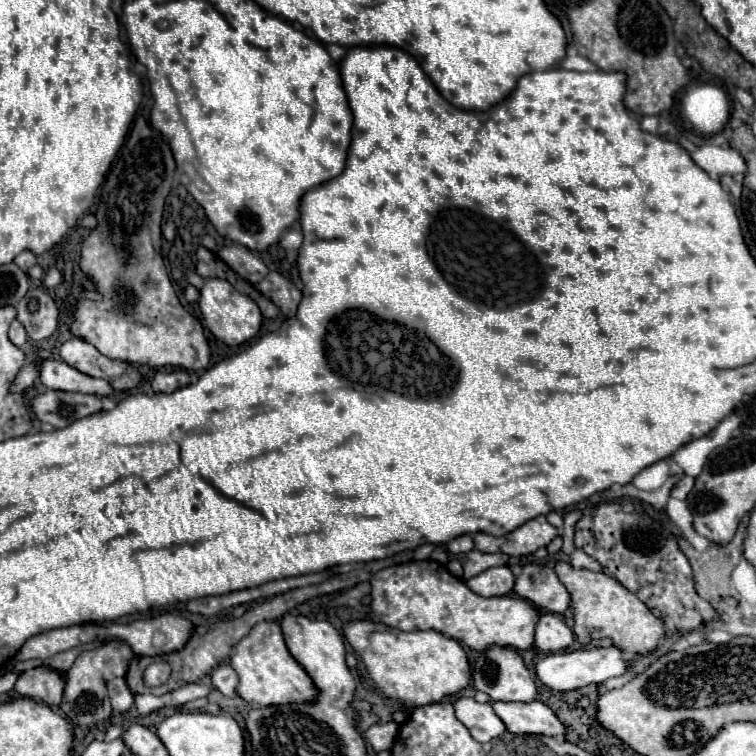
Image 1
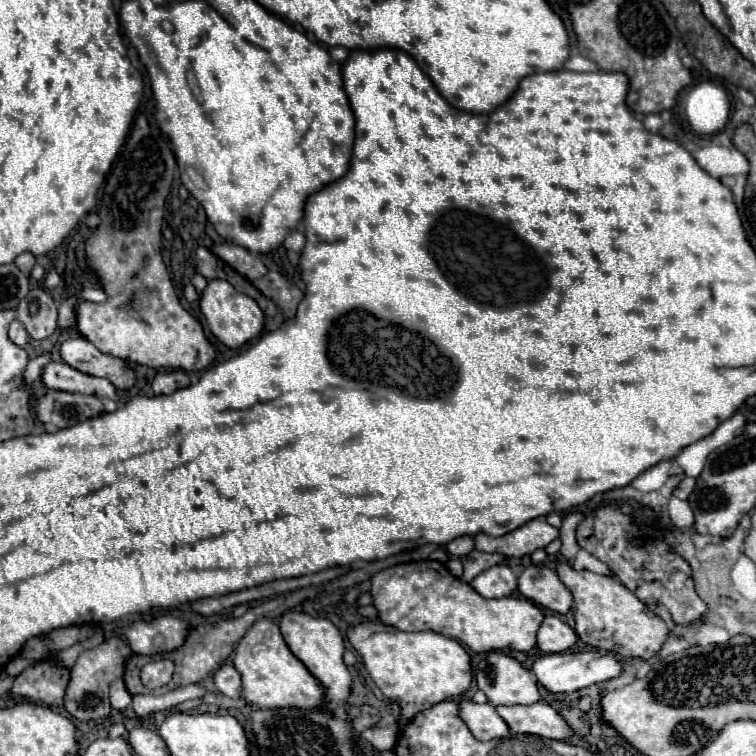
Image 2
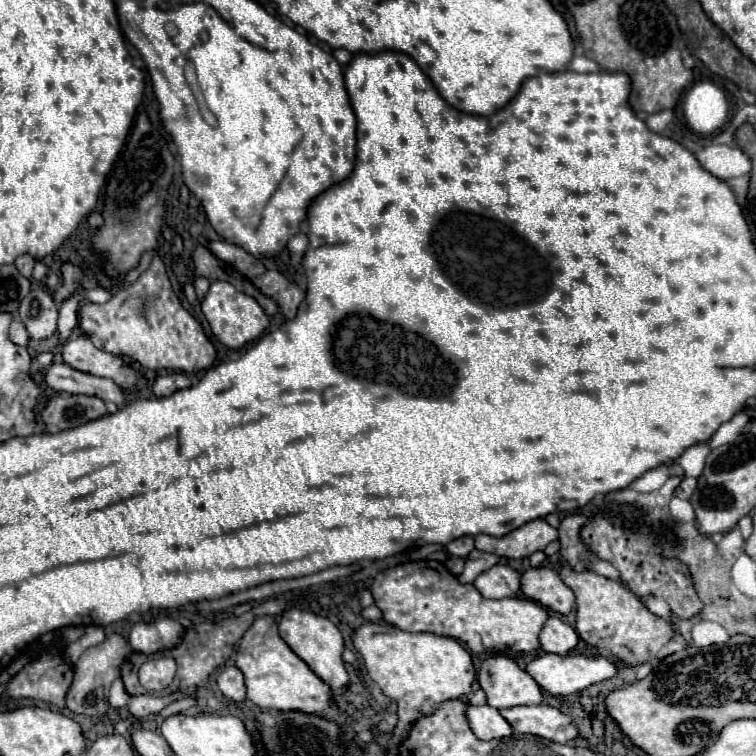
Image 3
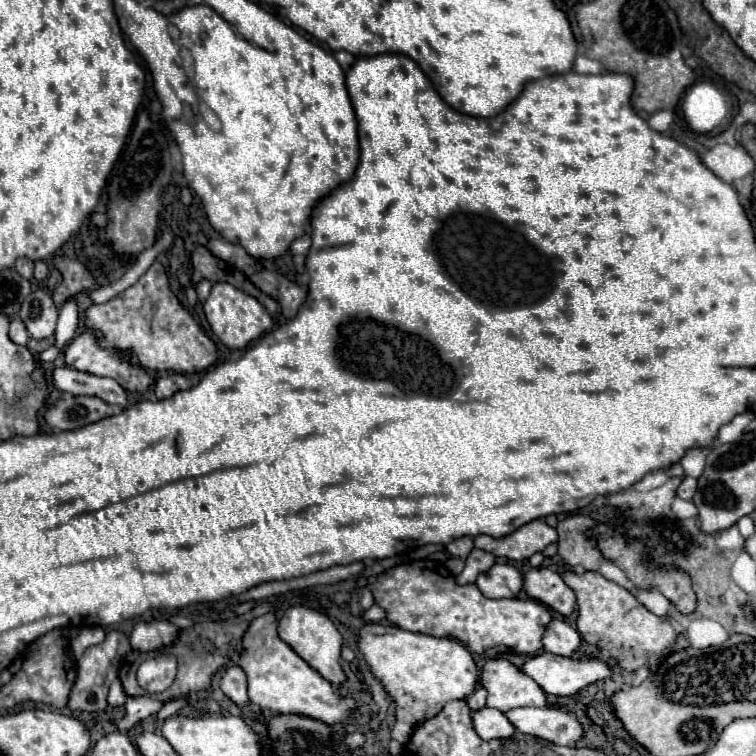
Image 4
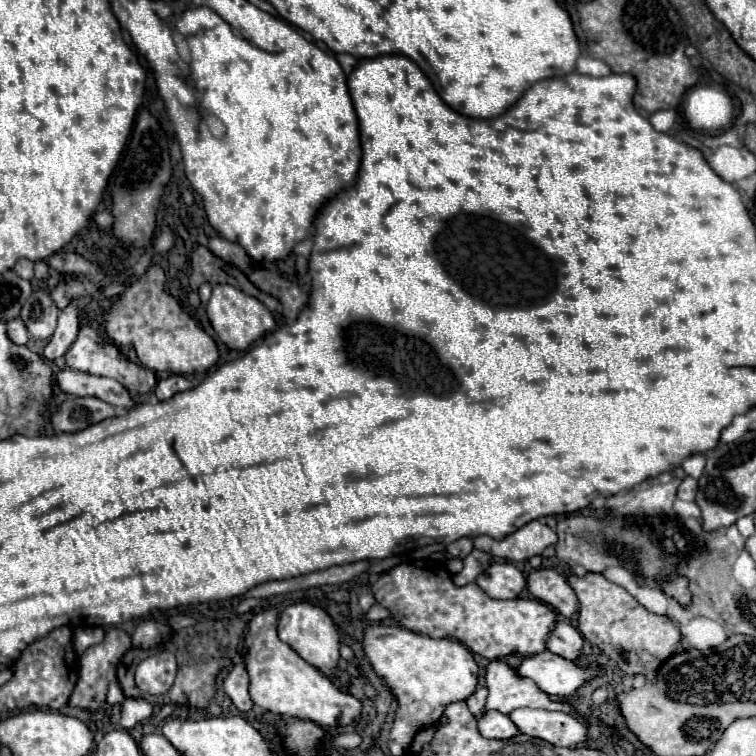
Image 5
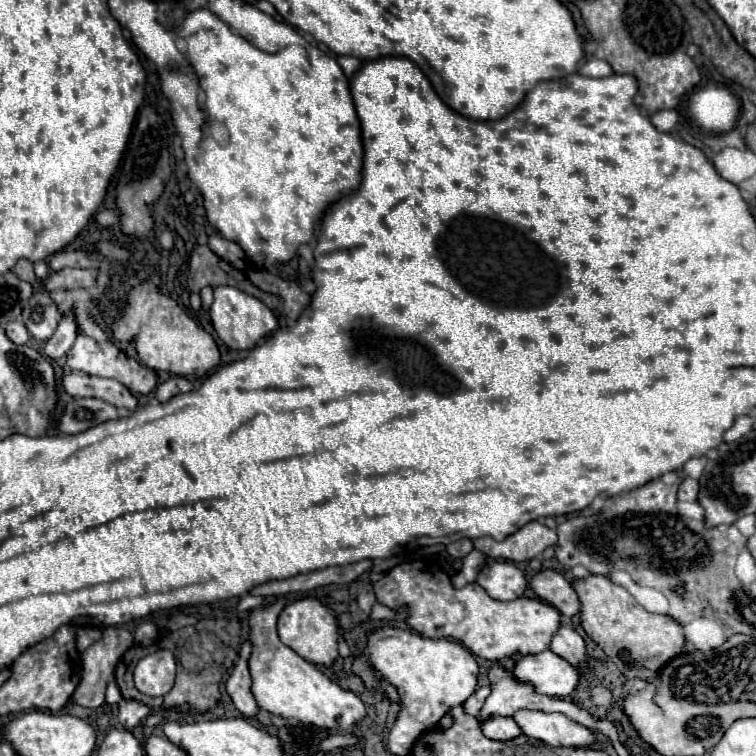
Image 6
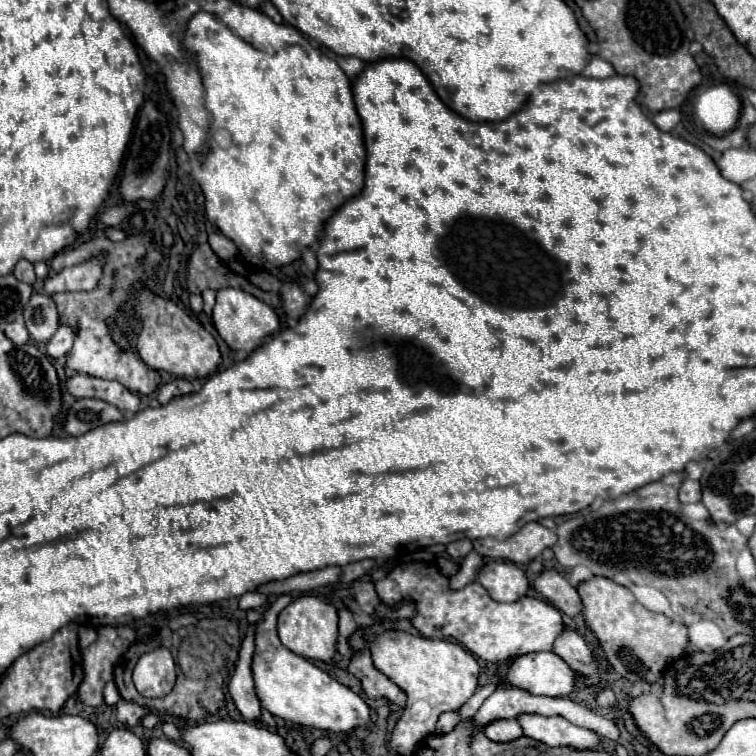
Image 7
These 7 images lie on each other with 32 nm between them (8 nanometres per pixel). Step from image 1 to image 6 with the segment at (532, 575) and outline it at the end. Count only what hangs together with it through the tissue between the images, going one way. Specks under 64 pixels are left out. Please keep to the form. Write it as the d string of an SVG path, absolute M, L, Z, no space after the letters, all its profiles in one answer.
M540 570L530 580L530 590L554 606L564 616L574 616L580 612L580 600L572 584L556 570Z

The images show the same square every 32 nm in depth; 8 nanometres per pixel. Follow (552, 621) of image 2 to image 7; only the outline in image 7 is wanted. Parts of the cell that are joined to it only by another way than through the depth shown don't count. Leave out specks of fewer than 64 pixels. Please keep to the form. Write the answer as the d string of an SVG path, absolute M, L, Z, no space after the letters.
M564 628L562 634L554 640L552 652L558 654L564 662L568 662L574 672L582 674L586 678L586 684L598 682L598 670L596 670L592 652L586 646L584 638L580 634L576 634L574 630Z

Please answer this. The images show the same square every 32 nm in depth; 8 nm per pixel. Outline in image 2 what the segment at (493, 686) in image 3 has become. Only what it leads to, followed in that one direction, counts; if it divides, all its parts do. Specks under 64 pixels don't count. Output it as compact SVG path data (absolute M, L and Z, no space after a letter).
M490 650L484 658L484 662L478 662L476 670L474 670L474 680L478 684L478 688L488 696L488 702L492 706L498 704L534 704L540 700L538 694L538 686L534 680L534 674L530 670L526 670L520 660L516 660L512 654L504 652L504 650Z

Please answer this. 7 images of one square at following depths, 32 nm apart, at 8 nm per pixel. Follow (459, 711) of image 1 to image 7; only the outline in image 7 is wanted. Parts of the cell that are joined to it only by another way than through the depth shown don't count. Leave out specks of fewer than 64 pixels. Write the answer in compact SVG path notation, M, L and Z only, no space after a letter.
M512 718L510 720L494 720L494 722L486 724L482 732L494 742L510 742L510 740L516 740L522 736L522 728Z

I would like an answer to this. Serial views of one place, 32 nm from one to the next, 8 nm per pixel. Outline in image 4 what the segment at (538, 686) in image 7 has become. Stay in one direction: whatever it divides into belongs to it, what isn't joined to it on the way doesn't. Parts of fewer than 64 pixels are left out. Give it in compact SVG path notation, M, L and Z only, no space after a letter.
M542 652L522 668L546 694L570 696L578 690L612 676L612 668L600 658L566 658Z

